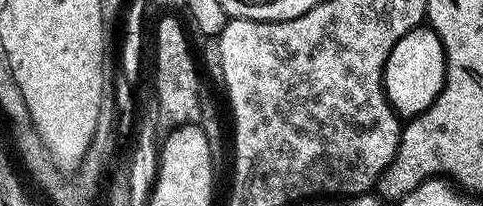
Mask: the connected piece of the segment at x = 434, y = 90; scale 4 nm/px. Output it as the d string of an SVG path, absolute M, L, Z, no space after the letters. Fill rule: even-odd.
M421 25L408 32L406 36L400 37L392 48L385 69L383 69L383 85L386 96L390 100L391 107L402 117L413 117L429 109L442 91L446 80L446 50L442 48L442 42L436 32L431 31L429 26Z

